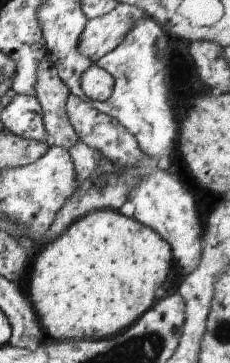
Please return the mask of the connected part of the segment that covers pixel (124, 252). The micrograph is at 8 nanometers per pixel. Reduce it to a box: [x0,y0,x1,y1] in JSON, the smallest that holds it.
[30,209,172,341]

